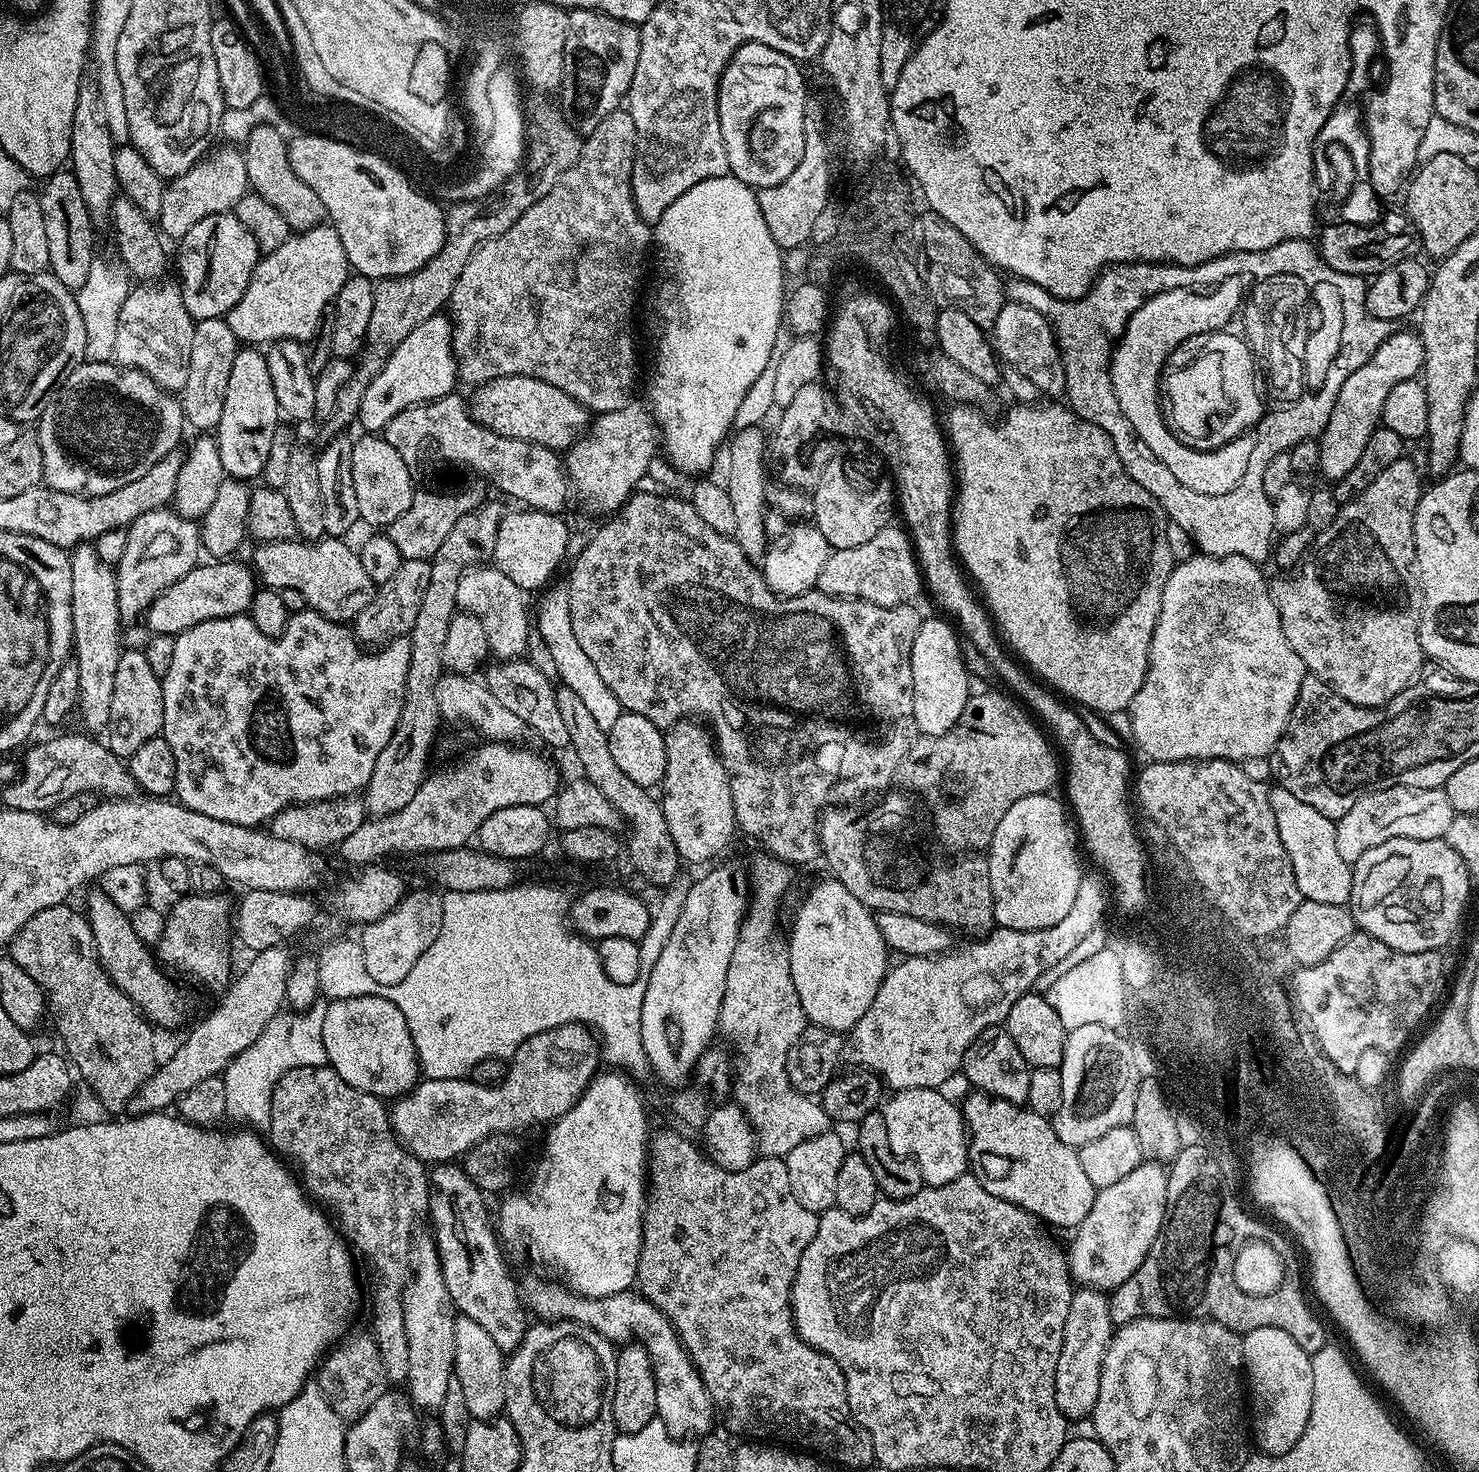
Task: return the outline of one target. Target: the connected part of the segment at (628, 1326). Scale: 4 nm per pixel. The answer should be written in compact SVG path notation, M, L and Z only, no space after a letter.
M536 1280L529 1286L528 1296L526 1292L527 1303L530 1308L532 1303L532 1308L540 1315L537 1317L541 1321L573 1320L590 1325L598 1330L598 1334L613 1342L643 1344L652 1359L657 1417L663 1421L667 1432L676 1439L685 1439L707 1435L713 1429L711 1426L716 1410L713 1398L699 1370L692 1363L692 1357L684 1349L676 1328L668 1321L662 1309L652 1304L643 1294L632 1290L595 1300L589 1296L579 1296L563 1283L555 1283L547 1284L544 1280Z

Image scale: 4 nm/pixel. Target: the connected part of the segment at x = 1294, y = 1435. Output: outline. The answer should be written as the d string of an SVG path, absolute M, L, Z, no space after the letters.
M1274 1326L1250 1329L1243 1337L1244 1367L1246 1373L1246 1392L1250 1397L1250 1428L1254 1433L1254 1444L1266 1456L1281 1456L1291 1450L1302 1438L1302 1430L1306 1430L1306 1422L1310 1422L1310 1410L1314 1402L1314 1370L1309 1352L1302 1350L1286 1330L1278 1330Z

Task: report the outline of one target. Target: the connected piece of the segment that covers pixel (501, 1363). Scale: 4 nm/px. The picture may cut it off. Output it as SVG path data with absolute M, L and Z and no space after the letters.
M461 1315L456 1317L454 1346L456 1347L454 1376L459 1382L462 1382L470 1416L478 1420L490 1420L499 1417L505 1411L505 1353L500 1351L498 1342L494 1342L494 1338L490 1338L490 1334L486 1334L486 1330L482 1330L482 1326L478 1326L478 1322Z

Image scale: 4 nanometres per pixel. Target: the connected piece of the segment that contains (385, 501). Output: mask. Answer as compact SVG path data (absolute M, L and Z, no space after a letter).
M364 434L353 446L353 474L359 516L376 530L387 528L410 508L414 495L414 473L402 462L402 454L380 434Z

